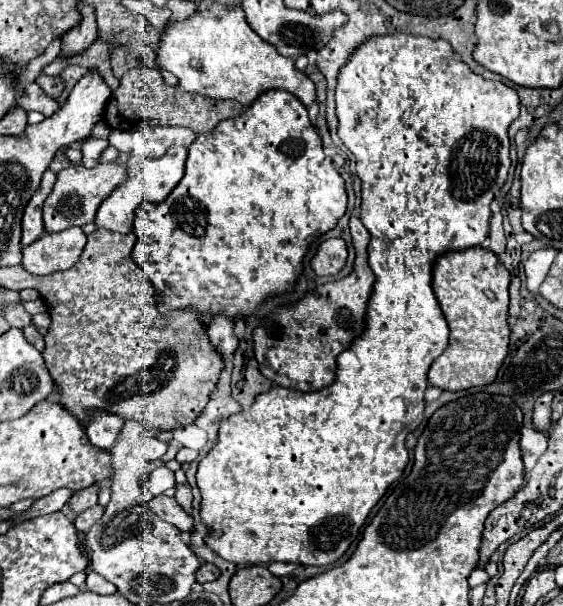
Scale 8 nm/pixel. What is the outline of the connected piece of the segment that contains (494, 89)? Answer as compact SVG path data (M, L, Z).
M387 34L379 38L367 38L367 42L355 48L355 54L351 54L347 64L341 66L337 74L335 96L337 96L337 120L339 120L337 134L341 142L349 148L349 152L355 156L357 176L361 178L361 222L371 232L371 242L369 242L367 252L369 252L369 266L373 268L377 280L373 284L373 294L367 308L365 332L359 338L355 338L353 344L345 352L339 354L335 382L319 392L307 392L307 394L299 390L279 388L279 386L273 386L271 390L259 394L259 398L255 398L251 408L241 410L239 414L233 414L221 422L217 444L199 462L197 486L203 496L199 516L203 524L209 528L209 534L205 536L205 544L223 560L233 562L233 564L295 562L295 564L305 564L305 566L329 566L337 562L345 554L345 550L351 546L351 542L357 538L371 508L385 494L387 486L403 474L409 462L405 436L413 432L423 420L423 406L425 406L423 394L427 388L429 366L439 354L443 354L449 340L447 320L443 318L439 302L431 288L433 262L439 254L447 252L449 248L459 250L465 246L477 246L487 238L489 218L491 218L489 204L495 198L495 192L499 192L501 186L505 184L507 172L511 166L507 128L519 116L517 92L505 86L503 82L481 78L463 60L455 60L453 48L445 40L433 40L433 38L409 36L409 34Z

